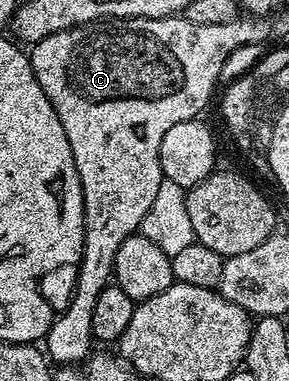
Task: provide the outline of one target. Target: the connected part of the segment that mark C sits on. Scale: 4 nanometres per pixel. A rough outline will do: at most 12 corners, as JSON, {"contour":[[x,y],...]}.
{"contour":[[261,17],[73,26],[30,67],[64,124],[86,230],[55,363],[163,180],[160,140],[209,104]]}

